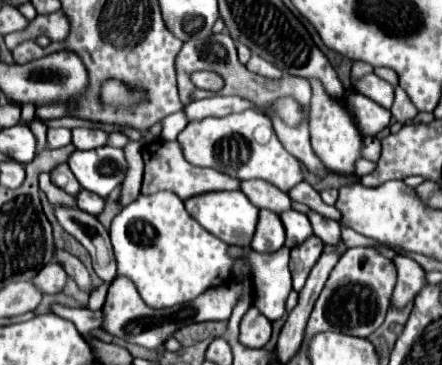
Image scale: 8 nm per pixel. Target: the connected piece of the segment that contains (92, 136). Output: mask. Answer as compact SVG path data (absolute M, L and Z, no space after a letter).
M74 128L72 130L72 146L76 150L92 150L98 146L104 146L108 140L108 134L104 130L96 128Z

